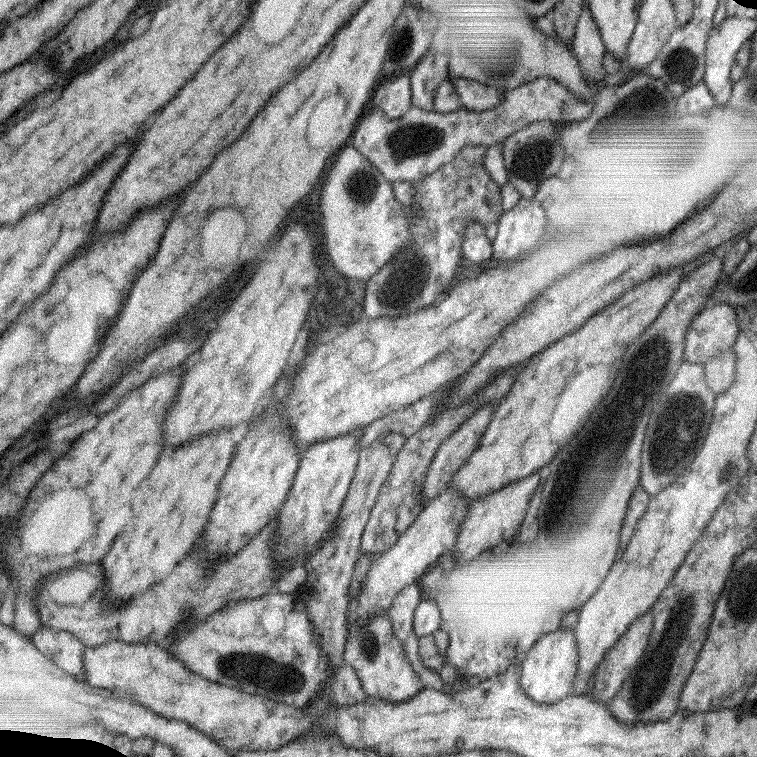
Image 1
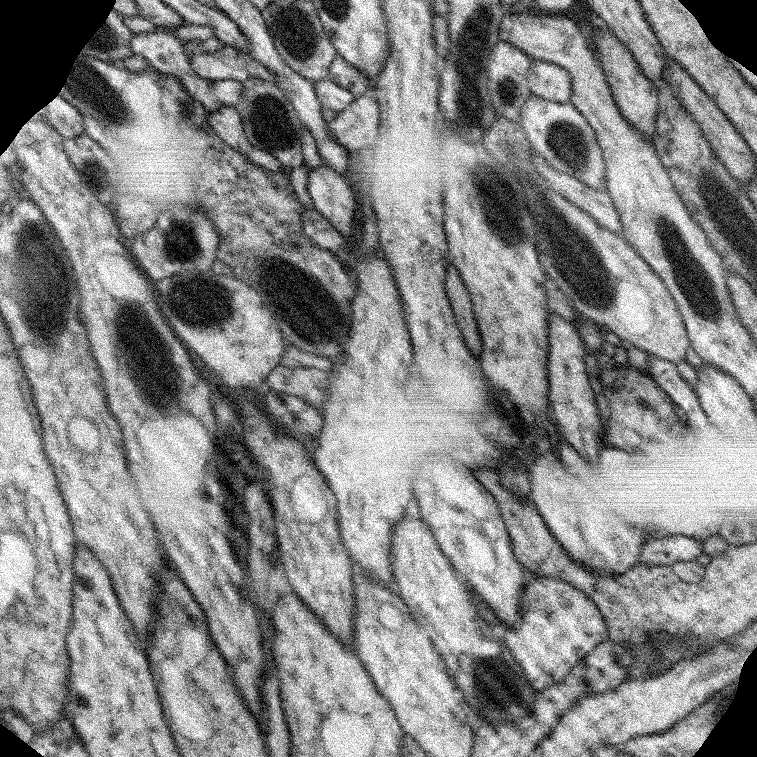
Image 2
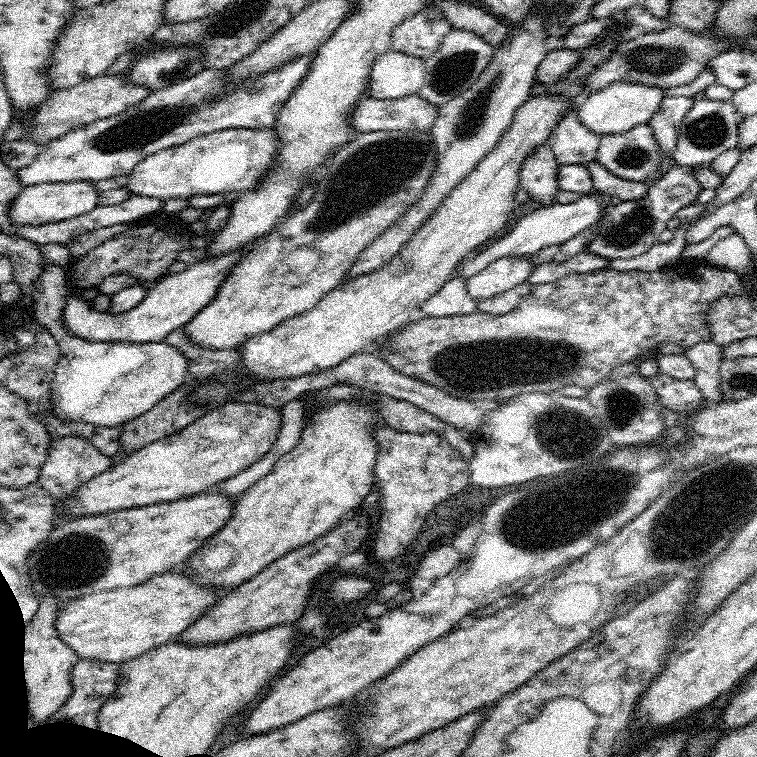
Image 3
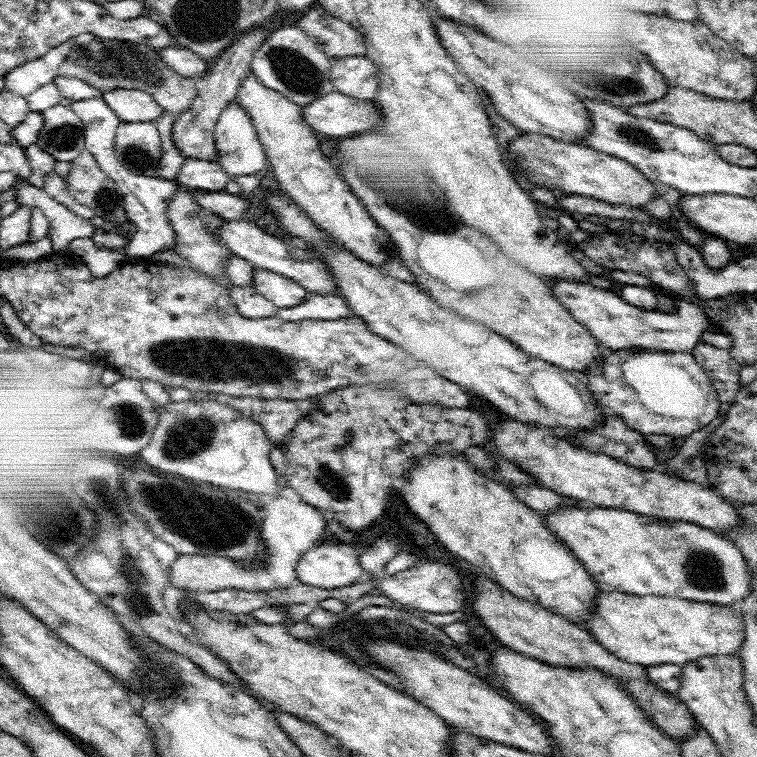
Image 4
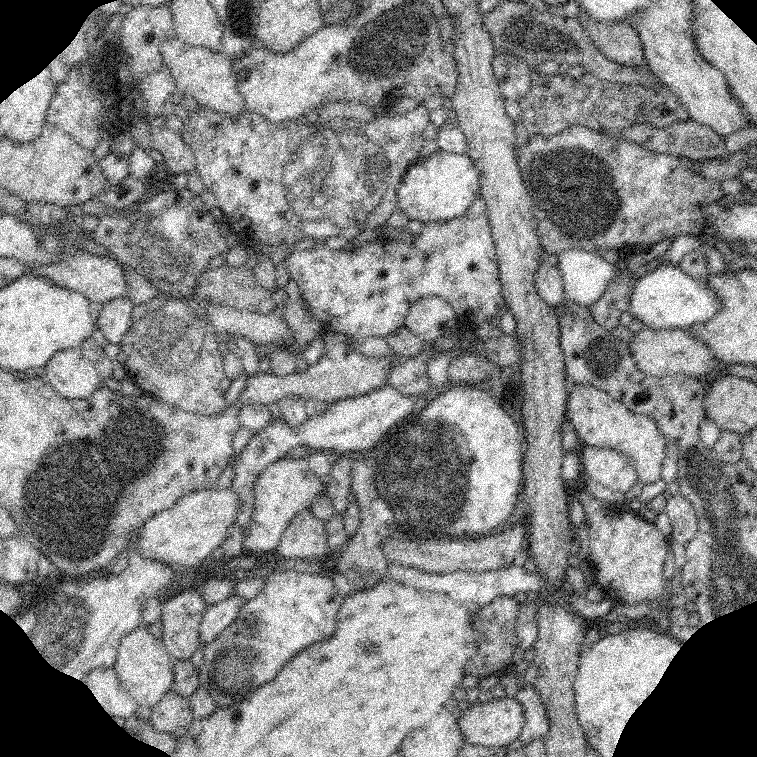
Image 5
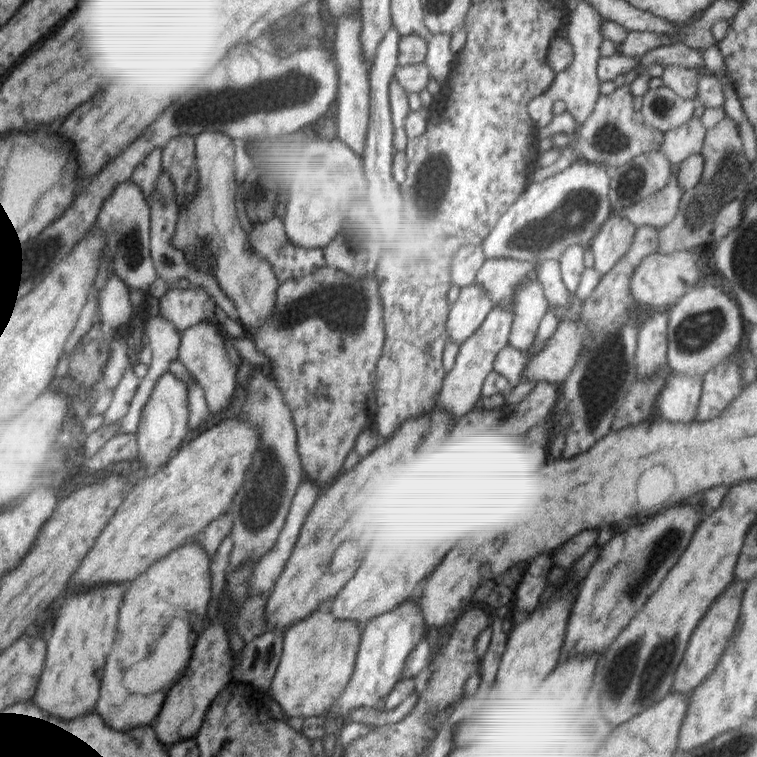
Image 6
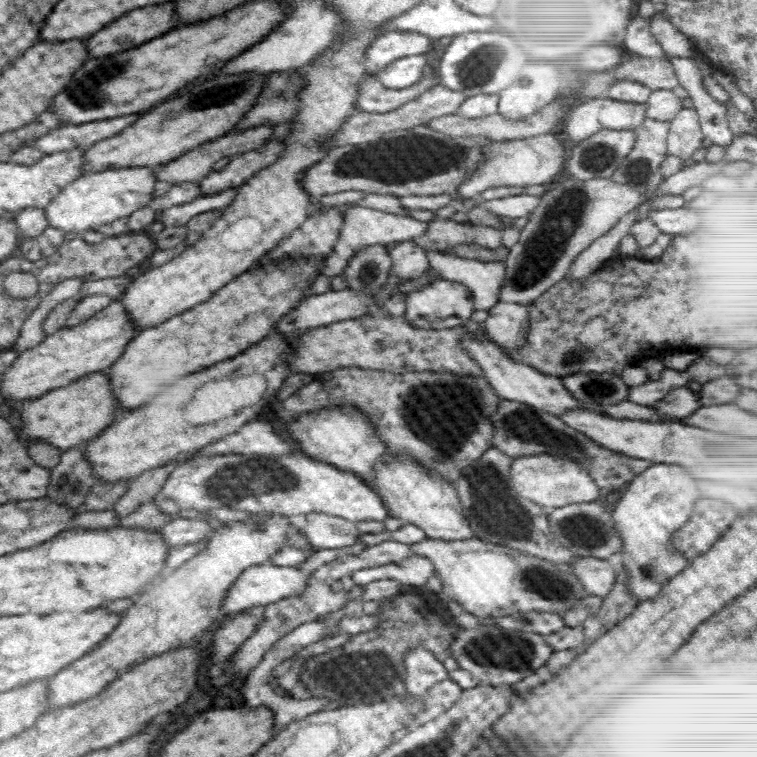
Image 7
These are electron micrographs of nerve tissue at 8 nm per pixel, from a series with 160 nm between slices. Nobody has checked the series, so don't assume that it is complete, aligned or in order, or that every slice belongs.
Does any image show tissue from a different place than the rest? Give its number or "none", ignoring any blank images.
5

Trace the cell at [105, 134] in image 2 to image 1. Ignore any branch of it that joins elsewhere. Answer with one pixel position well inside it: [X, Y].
[431, 69]

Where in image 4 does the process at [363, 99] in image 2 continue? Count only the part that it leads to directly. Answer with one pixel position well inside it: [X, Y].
[240, 152]

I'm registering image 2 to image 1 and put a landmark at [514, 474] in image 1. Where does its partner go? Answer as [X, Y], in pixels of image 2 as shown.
[529, 310]

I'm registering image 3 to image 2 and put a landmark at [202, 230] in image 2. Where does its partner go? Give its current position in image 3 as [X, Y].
[608, 367]

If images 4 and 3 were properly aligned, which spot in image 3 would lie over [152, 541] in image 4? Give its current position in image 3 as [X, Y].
[604, 541]

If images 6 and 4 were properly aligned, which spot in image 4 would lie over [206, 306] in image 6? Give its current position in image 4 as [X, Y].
[332, 560]

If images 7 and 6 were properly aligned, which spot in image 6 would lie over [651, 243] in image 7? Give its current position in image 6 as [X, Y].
[552, 128]

